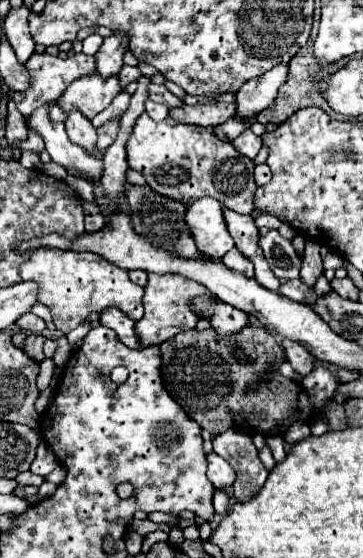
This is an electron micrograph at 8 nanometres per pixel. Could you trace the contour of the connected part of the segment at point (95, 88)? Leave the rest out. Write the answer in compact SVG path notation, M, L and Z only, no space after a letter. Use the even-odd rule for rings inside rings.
M100 74L84 76L68 86L68 90L60 96L56 102L64 112L76 106L86 118L94 118L98 112L102 112L114 96L122 92L118 76L102 78Z

